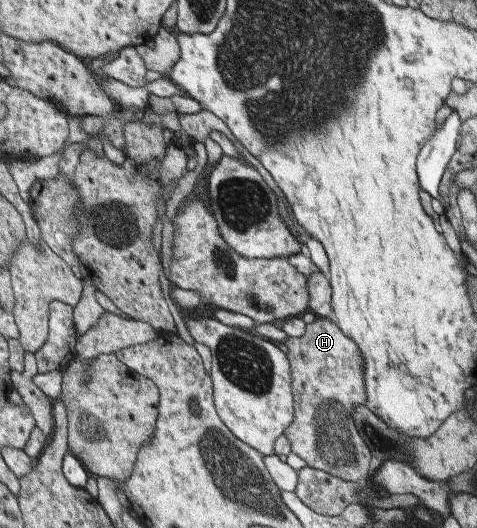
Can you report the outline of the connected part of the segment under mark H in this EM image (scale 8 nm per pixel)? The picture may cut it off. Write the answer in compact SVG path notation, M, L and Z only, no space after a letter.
M317 317L306 326L302 337L284 341L293 366L293 390L296 401L296 419L286 431L291 451L301 456L307 465L325 471L349 482L365 482L371 478L376 461L363 435L358 435L352 423L352 407L366 403L364 393L363 357L357 342L350 338L332 317Z

